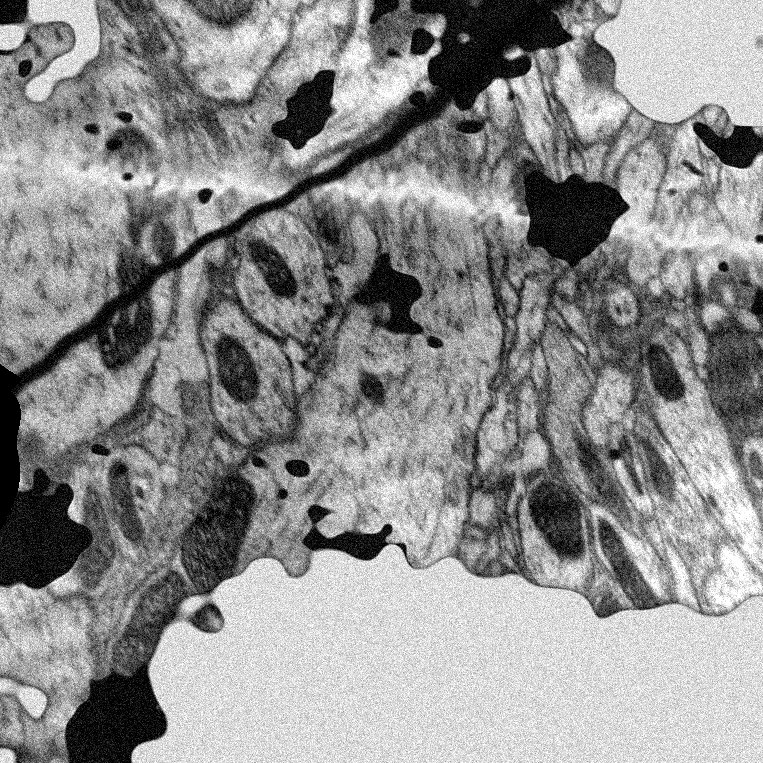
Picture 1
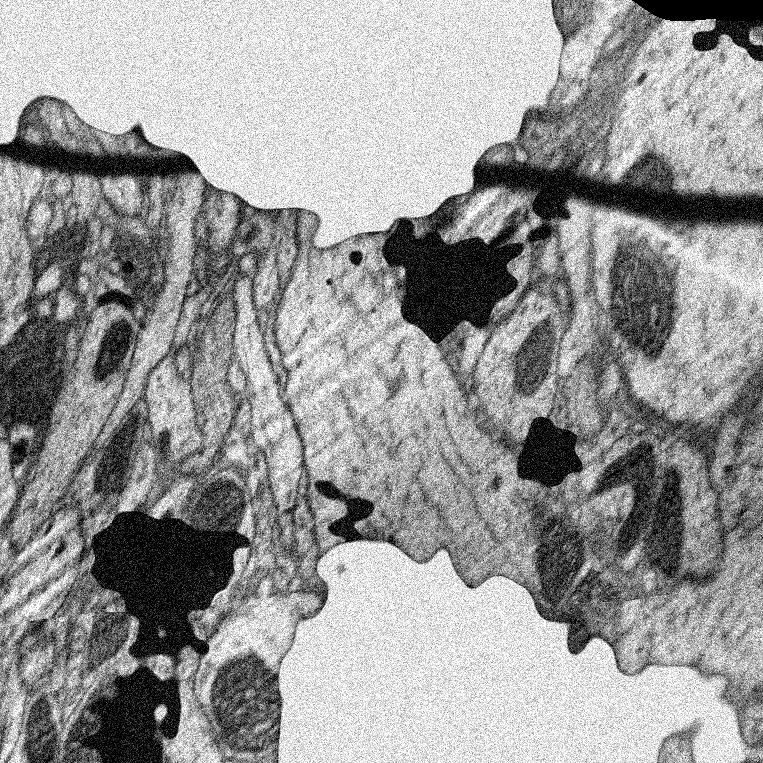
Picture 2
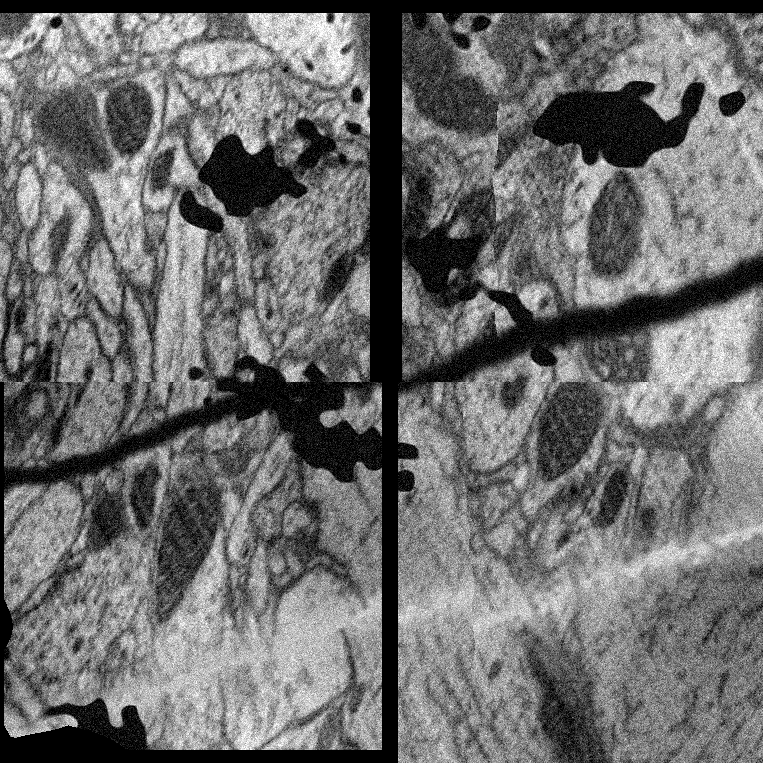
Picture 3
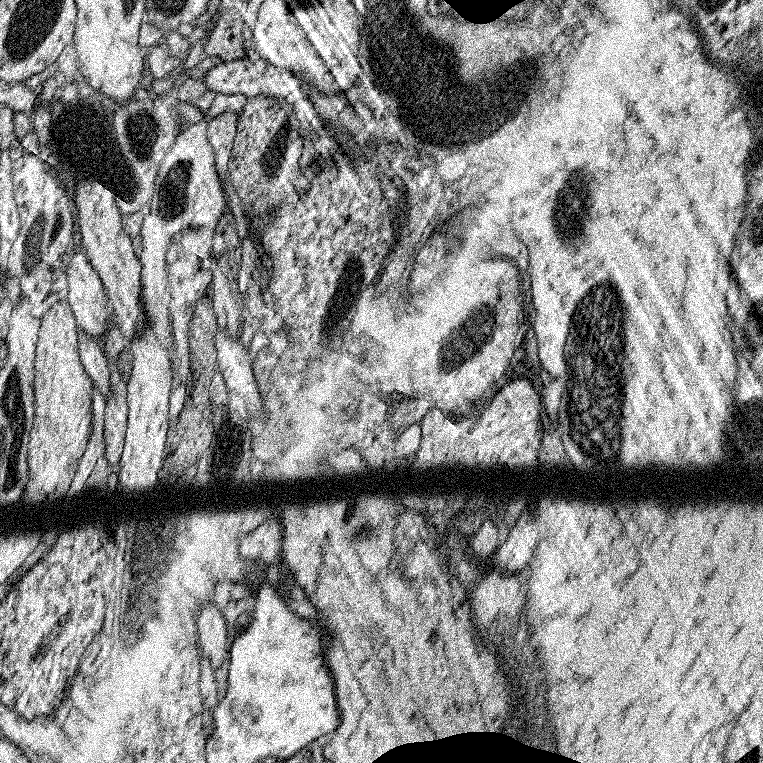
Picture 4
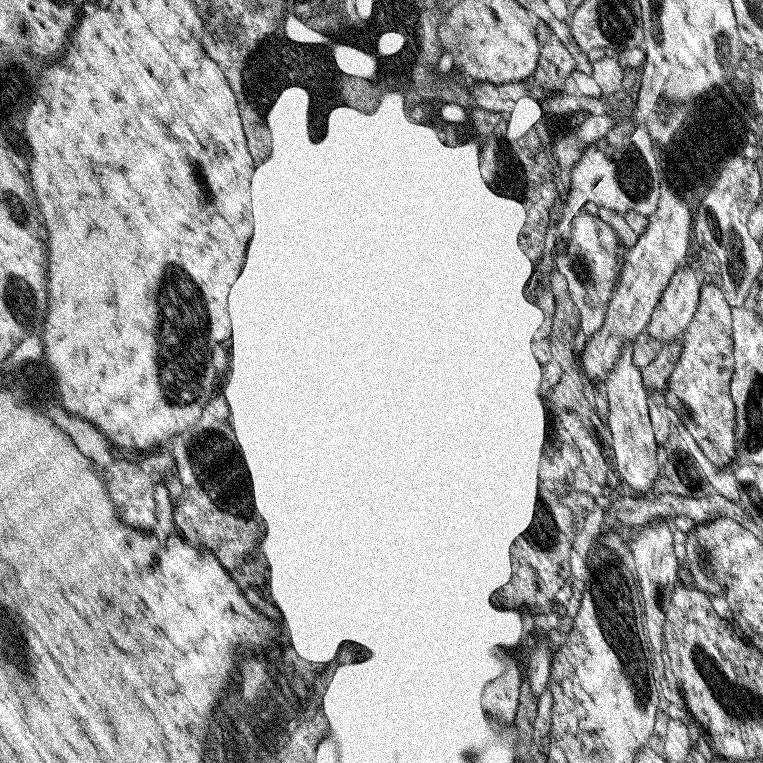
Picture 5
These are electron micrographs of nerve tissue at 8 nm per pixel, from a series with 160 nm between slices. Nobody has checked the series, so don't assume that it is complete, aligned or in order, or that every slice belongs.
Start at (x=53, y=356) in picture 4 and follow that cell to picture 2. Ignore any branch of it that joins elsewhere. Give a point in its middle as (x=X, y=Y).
(x=90, y=391)

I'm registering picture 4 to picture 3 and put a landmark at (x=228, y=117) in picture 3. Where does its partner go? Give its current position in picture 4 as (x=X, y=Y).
(x=249, y=130)

